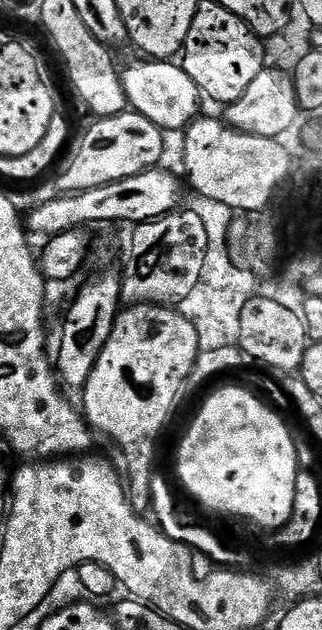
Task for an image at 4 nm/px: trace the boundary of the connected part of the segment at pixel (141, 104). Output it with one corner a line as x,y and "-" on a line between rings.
137,58
125,69
121,69
122,85
126,95
126,103
135,112
139,112
148,122
152,122
163,133
181,133
199,119
198,112
204,105
204,97
196,82
188,78
181,63

